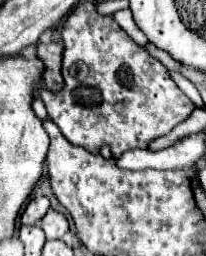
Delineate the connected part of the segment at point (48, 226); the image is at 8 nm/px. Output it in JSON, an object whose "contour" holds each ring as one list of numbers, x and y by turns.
{"contour":[[49,210,45,218,41,220,41,228,49,240,55,240,55,238,61,238,69,230,69,222,61,212]]}

